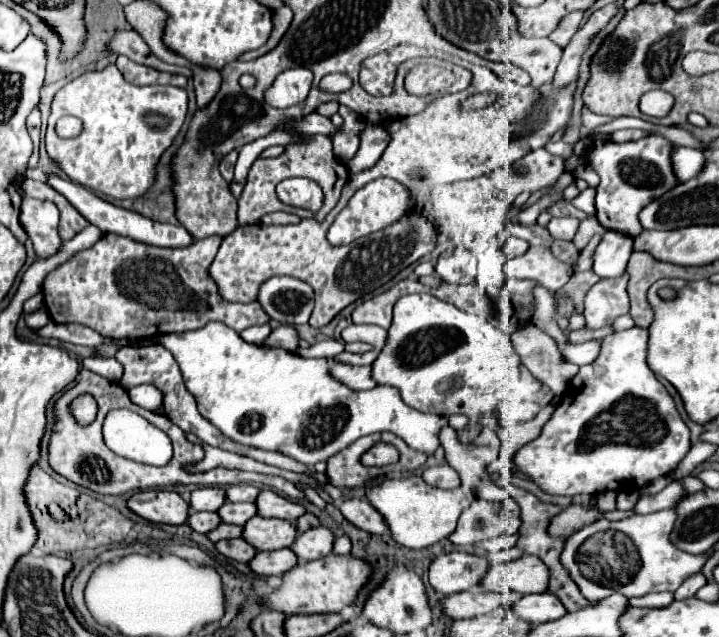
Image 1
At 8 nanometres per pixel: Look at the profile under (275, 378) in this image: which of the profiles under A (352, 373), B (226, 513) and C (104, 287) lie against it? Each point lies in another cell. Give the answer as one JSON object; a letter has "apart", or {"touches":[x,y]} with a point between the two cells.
{"A":{"touches":[345,384]},"B":"apart","C":{"touches":[201,327]}}

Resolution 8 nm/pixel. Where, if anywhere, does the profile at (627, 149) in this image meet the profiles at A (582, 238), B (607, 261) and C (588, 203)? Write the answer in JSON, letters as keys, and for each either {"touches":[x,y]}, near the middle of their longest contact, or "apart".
{"A":{"touches":[600,222]},"B":{"touches":[619,231]},"C":{"touches":[595,202]}}

